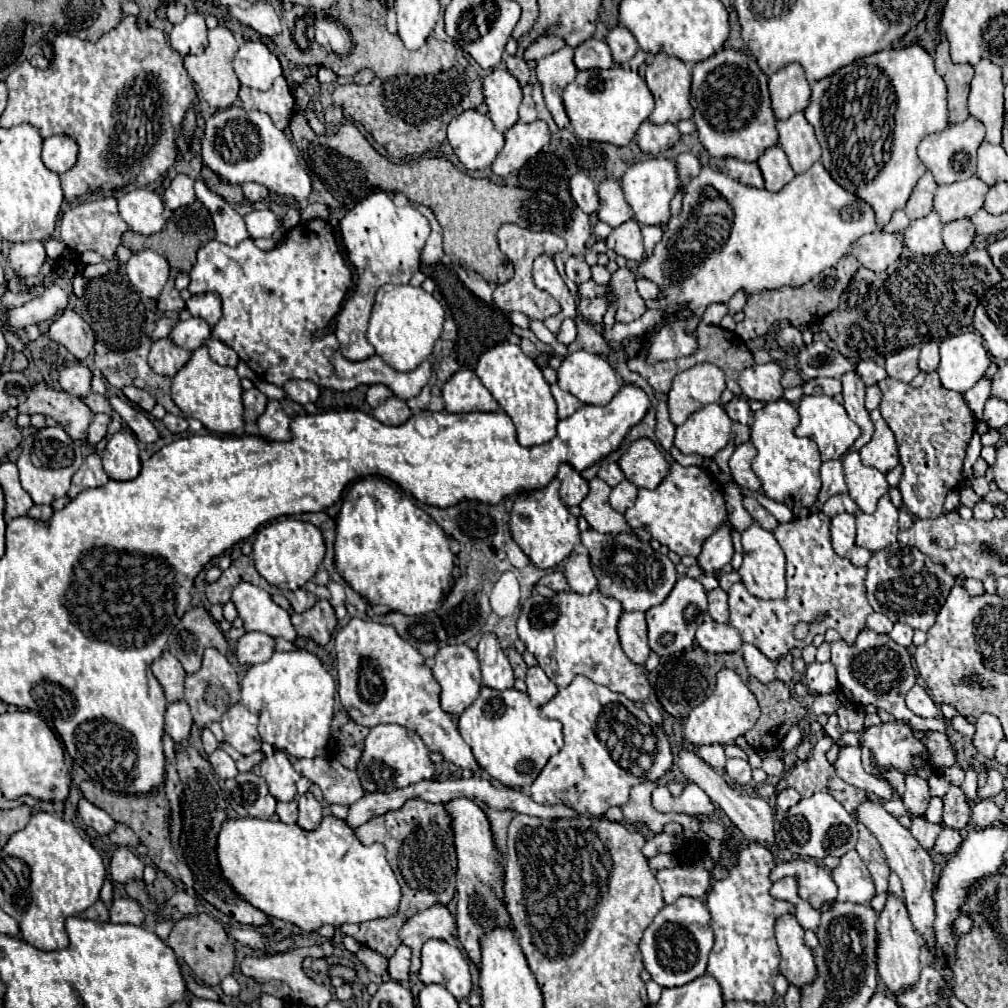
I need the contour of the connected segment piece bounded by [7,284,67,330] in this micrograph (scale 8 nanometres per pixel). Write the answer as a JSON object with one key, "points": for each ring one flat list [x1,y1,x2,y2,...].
{"points":[[49,284,45,286,45,292,43,296,27,302,25,306,21,308,13,308,9,312,9,328,25,328,29,324,39,324,39,322,45,322,45,320,53,320,59,312,63,312,67,306,67,292,57,286,57,284]]}

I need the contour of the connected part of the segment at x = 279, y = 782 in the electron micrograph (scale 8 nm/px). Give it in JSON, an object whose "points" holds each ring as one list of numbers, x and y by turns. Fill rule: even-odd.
{"points":[[275,750,273,756,269,758,265,756,259,766,261,766,261,776,267,780,271,796,281,802,291,802,297,794,295,784,301,776,291,766,287,754,283,750]]}

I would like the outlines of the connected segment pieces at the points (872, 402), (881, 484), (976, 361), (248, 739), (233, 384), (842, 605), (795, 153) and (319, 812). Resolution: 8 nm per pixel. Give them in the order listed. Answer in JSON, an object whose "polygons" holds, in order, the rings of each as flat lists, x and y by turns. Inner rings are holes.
{"polygons":[[[869,386,867,388,867,398,865,398,865,408,871,412,875,408,879,408,881,404,881,390,879,386]],[[849,452,843,458,843,470,845,470,845,482,849,486,851,500,865,514,873,514,877,500,889,492,885,474,881,474,877,468,865,466,859,458,859,452]],[[965,332,941,342,941,362,937,374,947,390,965,394,991,364,991,356,977,332]],[[243,704,231,706,221,718,225,740,245,756,261,750,261,736,257,732,257,720,259,718,253,712,249,712]],[[201,346,193,352,185,368,175,374,173,386,171,386,173,402,181,408,181,412,187,418,195,418,205,428,219,434,229,434,229,436,243,436,245,432,241,394,243,394,241,378,237,376,235,368,219,366,217,362,213,362,207,346]],[[811,512,805,518,795,518,775,528,775,538,787,556,787,596,781,600,759,600,747,592,743,582,735,582,729,588,729,626,733,626,743,642,757,646,769,660,783,658,791,648,805,648,813,642,815,634,825,634,827,628,835,628,847,644,853,644,857,634,865,628,867,616,873,608,865,596,867,568,855,568,847,558,835,554,829,534,831,518,823,512],[823,614,823,620,817,616],[797,622,809,624,809,634,803,640,793,638,793,626]],[[797,112,787,120,779,120,777,132,779,146,787,154,789,164,795,172,805,172,811,164,821,160,821,148,817,144,813,126,805,120,803,112]],[[311,792,301,794,297,798,297,802,299,802,299,820,297,820,297,824,303,830,317,830,321,820,323,820,323,806,321,806,321,802,317,802]]]}

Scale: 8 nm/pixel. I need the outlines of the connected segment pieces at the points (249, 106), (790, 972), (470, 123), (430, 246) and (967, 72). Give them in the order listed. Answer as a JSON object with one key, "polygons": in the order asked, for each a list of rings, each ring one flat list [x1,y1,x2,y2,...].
{"polygons":[[[285,76,277,78,275,84,267,92,253,90,249,86,241,86,238,95,247,112,259,110,259,112,269,114,275,126,281,130,289,126,289,120,295,114,295,98,291,94,291,88]],[[785,914,775,924,775,938,781,950,781,974,797,988,809,984,815,976,813,952,803,944,803,928,793,914]],[[477,110,457,114,447,126,447,140,467,170,489,168,505,144,491,118]],[[417,206,417,210,429,220,429,224,431,224,431,234,429,234,429,238,427,238,427,244,425,244,425,248,421,250,421,262,423,264,437,264,437,262,441,262,441,258,443,258,443,234,441,234,441,226,439,226,439,222,437,222,437,218,435,218,435,214,427,208,427,206]],[[947,40,939,42,935,48,935,68,939,76,947,84,947,104,949,104,949,124,959,124,967,120,967,96,969,84,973,78,973,66,969,64,953,64,949,58,949,44]]]}

